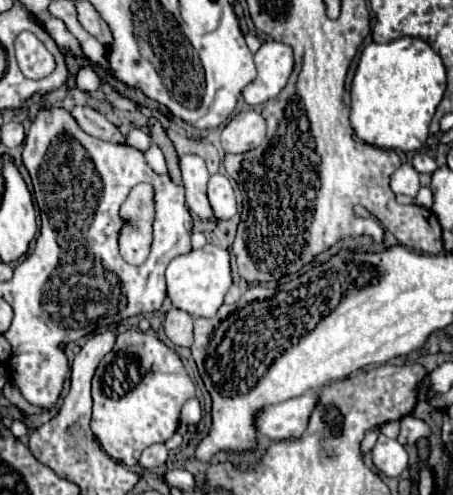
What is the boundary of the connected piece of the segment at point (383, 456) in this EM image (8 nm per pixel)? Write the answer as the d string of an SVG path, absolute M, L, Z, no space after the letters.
M380 435L372 449L372 461L386 477L400 477L408 467L408 453L398 441Z

